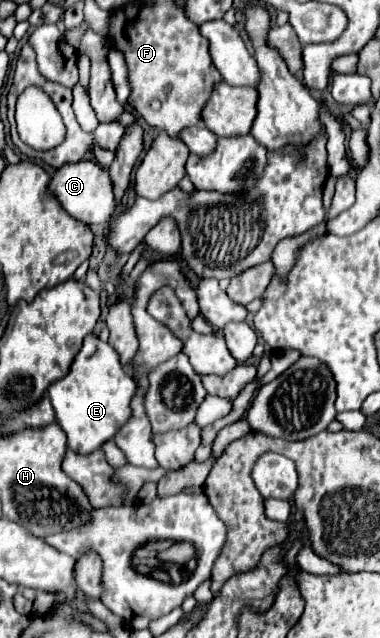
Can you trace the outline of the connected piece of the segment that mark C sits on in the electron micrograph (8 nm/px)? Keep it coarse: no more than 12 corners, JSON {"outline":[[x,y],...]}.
{"outline":[[62,164],[48,190],[76,220],[98,226],[114,212],[108,168]]}

